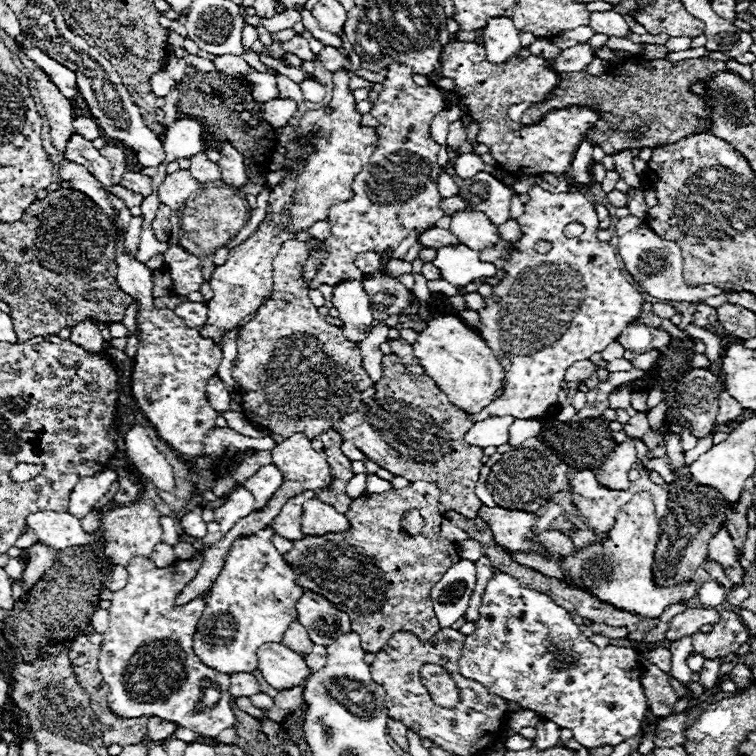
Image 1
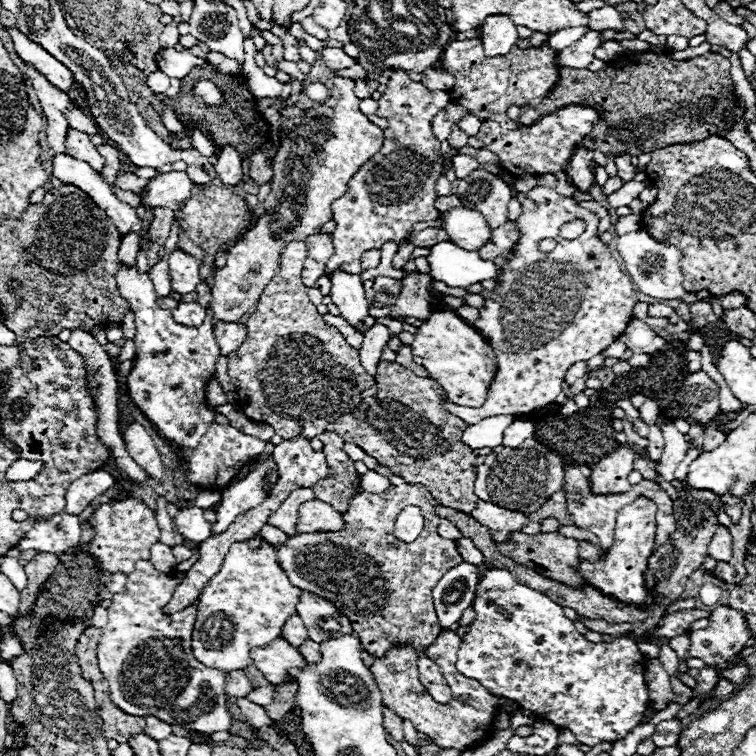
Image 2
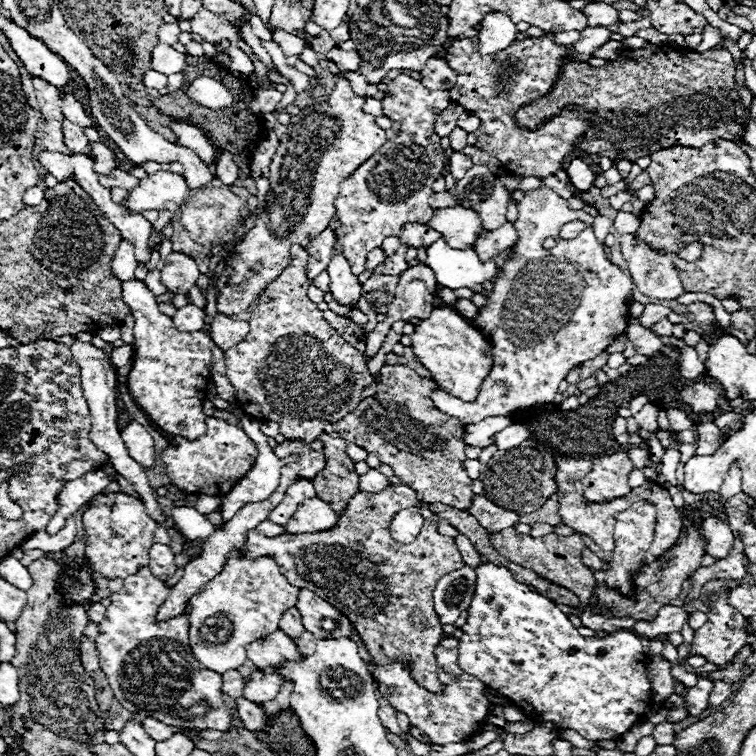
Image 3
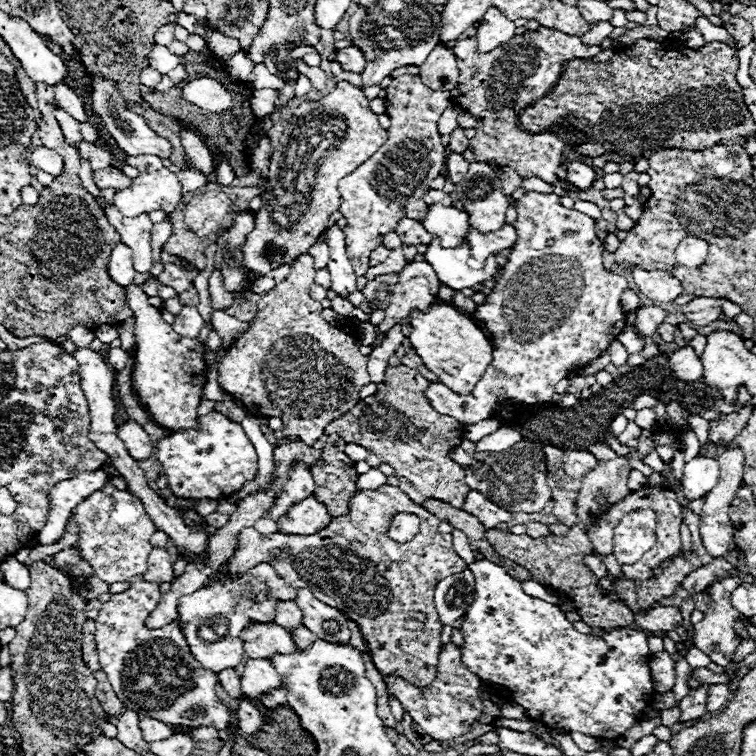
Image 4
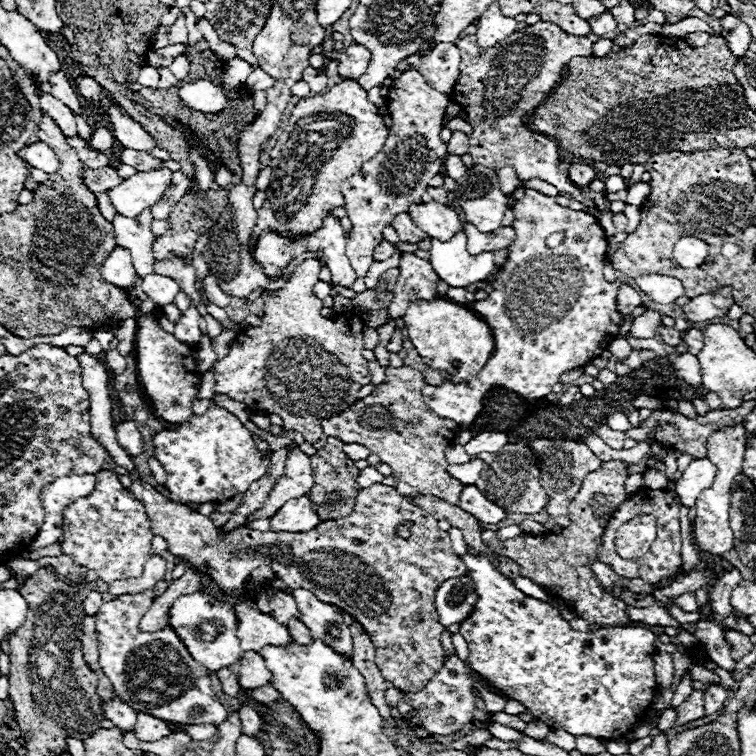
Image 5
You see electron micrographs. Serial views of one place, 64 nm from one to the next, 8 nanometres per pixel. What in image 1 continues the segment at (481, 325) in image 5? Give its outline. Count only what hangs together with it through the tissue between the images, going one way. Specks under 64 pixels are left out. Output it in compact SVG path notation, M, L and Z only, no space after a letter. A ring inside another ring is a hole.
M436 314L428 320L428 326L418 332L414 346L414 356L418 364L424 366L426 374L448 394L450 402L464 412L480 412L502 392L504 370L488 344L476 334L466 322L454 314Z

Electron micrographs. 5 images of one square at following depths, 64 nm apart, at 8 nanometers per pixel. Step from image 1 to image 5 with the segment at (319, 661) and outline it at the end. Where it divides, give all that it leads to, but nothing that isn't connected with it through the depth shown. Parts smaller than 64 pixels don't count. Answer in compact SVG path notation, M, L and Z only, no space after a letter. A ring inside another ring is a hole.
M290 618L290 622L286 624L286 628L290 630L290 636L300 642L300 644L310 644L314 638L310 636L310 630L298 620L298 618Z

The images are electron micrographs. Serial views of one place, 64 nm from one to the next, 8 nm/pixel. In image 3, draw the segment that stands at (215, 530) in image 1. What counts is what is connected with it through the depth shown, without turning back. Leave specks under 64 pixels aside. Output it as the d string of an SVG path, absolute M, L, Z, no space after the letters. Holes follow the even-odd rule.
M244 416L240 420L242 430L246 430L246 436L254 440L258 446L258 458L254 468L246 478L242 478L226 496L222 496L222 520L228 522L244 504L248 502L260 502L268 498L280 480L280 468L282 460L276 458L274 450L268 446L268 436L260 430L260 420L252 416Z

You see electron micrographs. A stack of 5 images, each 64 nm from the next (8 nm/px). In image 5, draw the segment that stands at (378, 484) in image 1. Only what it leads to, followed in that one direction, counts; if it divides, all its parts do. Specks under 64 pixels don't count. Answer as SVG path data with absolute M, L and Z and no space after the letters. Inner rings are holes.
M368 466L368 468L360 470L360 474L358 474L358 486L360 486L360 488L370 488L372 484L382 482L382 478L384 478L384 476L382 476L374 466Z

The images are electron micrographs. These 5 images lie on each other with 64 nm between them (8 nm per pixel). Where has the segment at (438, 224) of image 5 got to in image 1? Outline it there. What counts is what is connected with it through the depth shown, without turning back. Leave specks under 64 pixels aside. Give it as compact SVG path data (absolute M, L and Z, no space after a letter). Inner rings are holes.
M474 210L456 212L448 230L460 240L460 244L478 252L498 242L498 228L488 220L486 214Z

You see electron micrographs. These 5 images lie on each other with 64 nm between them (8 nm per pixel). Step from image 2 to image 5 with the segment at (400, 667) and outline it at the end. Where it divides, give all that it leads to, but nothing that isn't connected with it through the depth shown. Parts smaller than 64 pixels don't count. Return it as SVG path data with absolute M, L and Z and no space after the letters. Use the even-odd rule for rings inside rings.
M456 656L446 658L446 662L444 662L442 670L436 674L436 678L422 692L416 692L416 694L408 692L406 700L410 700L410 704L416 710L424 730L428 730L434 736L458 734L466 724L472 722L474 712L476 712L472 678L466 674L462 660Z

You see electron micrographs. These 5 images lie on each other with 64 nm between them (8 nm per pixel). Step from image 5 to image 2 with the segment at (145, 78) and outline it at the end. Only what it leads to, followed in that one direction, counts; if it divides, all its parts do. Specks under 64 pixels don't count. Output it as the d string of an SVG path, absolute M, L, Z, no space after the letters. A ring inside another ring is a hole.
M158 70L158 72L154 72L154 74L150 74L150 76L146 78L146 84L150 86L152 92L160 94L160 92L166 92L166 88L170 86L170 78Z

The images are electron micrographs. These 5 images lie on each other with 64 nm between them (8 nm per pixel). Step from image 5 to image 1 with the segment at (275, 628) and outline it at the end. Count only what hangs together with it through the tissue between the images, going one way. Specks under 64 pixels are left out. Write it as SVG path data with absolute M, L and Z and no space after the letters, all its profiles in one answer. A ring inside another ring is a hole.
M276 642L258 648L258 670L276 690L300 686L310 674L310 668L300 654Z

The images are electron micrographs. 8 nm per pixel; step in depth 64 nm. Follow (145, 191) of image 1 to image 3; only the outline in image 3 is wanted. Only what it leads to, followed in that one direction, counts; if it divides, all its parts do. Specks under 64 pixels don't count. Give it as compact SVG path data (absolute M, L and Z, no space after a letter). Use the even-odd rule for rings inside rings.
M114 170L108 176L98 176L98 180L102 182L102 186L106 188L124 188L124 190L132 190L138 184L138 178L130 176L124 170Z

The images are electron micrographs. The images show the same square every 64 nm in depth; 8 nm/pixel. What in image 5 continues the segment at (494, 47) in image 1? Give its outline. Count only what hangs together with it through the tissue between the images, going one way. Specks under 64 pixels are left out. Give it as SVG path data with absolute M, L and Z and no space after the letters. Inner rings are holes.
M492 2L486 8L486 14L482 14L482 18L478 18L478 22L476 22L478 46L480 48L496 46L504 38L508 38L512 32L516 32L516 24L518 22L514 18L508 18L502 14L498 2Z

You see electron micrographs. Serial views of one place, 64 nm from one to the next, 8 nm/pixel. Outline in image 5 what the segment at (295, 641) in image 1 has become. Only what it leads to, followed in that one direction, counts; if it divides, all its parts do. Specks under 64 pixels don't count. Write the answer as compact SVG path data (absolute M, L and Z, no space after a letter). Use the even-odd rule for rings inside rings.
M278 592L270 598L270 612L272 616L286 624L292 616L298 616L298 608L296 608L296 600L292 598L292 594L286 594L286 592Z

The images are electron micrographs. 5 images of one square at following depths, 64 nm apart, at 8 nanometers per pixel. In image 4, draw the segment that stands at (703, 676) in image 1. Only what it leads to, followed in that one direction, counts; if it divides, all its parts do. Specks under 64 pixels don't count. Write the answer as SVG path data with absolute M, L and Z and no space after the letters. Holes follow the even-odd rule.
M702 684L698 688L692 688L688 696L678 704L680 708L680 722L696 720L702 714L706 714L706 696L708 696L708 684Z

